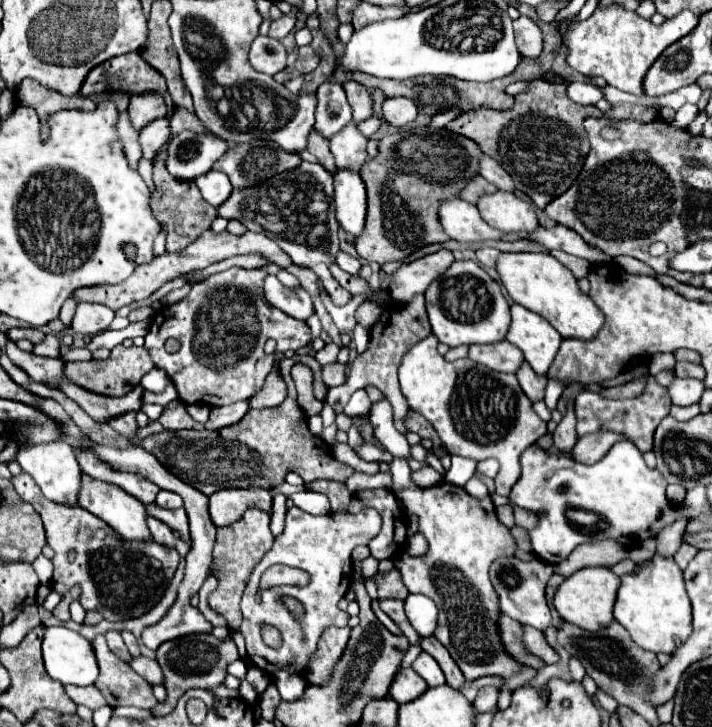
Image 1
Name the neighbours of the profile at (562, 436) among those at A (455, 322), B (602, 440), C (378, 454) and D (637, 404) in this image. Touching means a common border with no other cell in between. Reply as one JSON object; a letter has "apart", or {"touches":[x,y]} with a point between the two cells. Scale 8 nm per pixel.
{"A":"apart","B":{"touches":[574,446]},"C":"apart","D":{"touches":[576,418]}}

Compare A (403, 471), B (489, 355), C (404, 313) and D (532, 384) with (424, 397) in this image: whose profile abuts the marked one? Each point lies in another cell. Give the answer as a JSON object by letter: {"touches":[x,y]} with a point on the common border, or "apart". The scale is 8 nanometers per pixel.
{"A":"apart","B":{"touches":[489,368]},"C":{"touches":[399,365]},"D":{"touches":[522,390]}}

